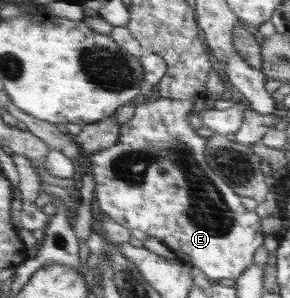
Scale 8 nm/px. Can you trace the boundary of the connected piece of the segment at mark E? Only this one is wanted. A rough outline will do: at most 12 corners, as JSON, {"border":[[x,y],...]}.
{"border":[[200,98],[136,105],[91,153],[95,207],[236,280],[260,216],[206,160]]}

